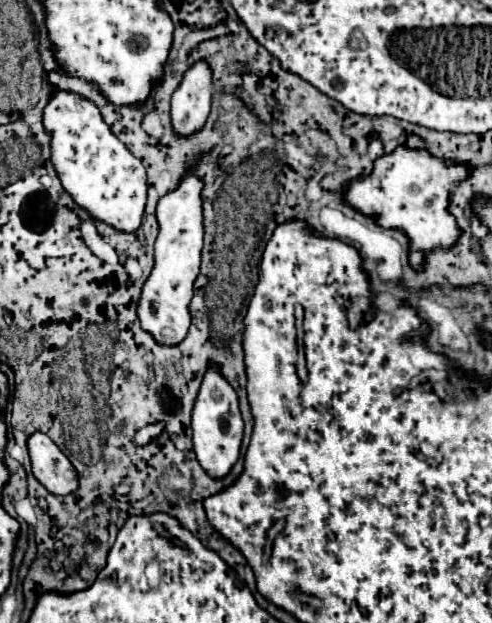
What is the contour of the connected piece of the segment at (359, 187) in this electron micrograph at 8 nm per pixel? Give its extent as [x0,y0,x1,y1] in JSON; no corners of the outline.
[342,145,472,271]

